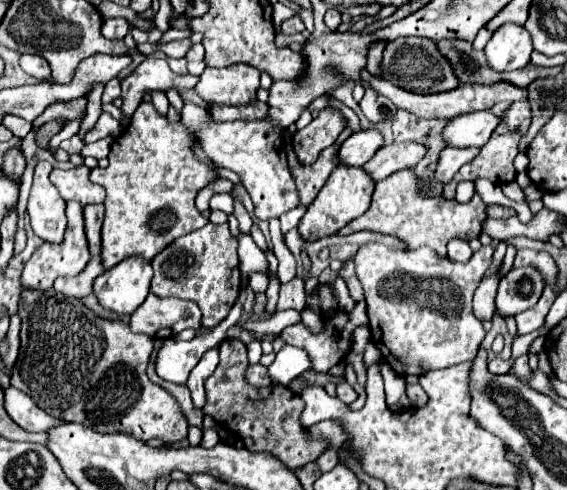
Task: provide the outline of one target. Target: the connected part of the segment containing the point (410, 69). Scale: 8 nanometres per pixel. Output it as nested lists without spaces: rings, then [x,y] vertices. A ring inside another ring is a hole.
[[[395,38],[385,44],[383,60],[381,60],[381,76],[395,86],[417,92],[417,94],[435,94],[435,92],[447,92],[457,88],[459,78],[455,76],[451,62],[439,52],[437,44],[429,38]]]

